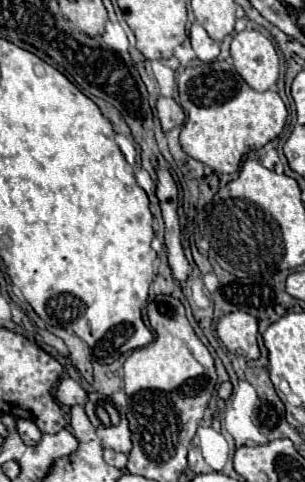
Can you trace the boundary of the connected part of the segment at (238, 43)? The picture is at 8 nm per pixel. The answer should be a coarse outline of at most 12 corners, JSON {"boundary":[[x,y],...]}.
{"boundary":[[256,29],[234,35],[230,55],[254,91],[278,81],[274,45]]}

